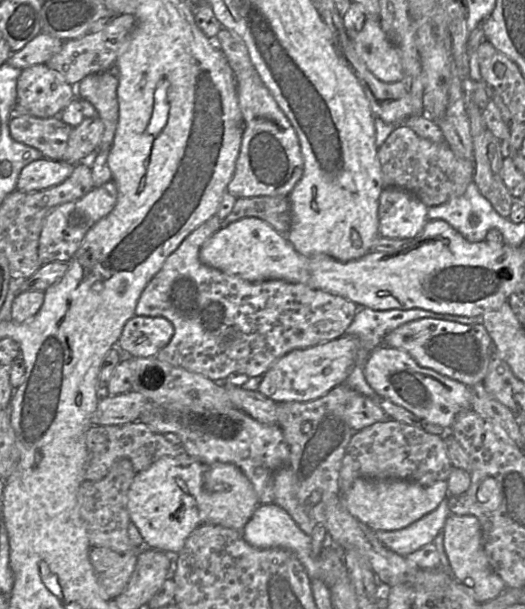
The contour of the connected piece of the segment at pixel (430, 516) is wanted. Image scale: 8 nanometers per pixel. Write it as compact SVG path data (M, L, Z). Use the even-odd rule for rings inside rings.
M448 498L439 506L409 526L395 531L375 531L377 539L388 549L400 556L407 556L434 541L444 528L449 516Z

